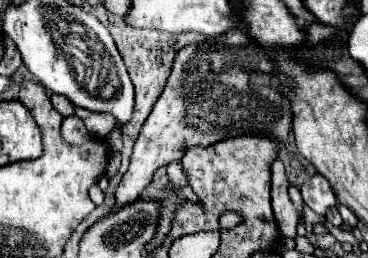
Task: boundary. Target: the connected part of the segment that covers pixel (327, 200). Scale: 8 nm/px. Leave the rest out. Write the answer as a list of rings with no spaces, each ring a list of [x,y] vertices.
[[[314,175],[312,179],[308,179],[304,185],[302,185],[302,199],[304,203],[316,211],[318,215],[326,215],[328,209],[336,207],[336,195],[330,187],[330,183],[322,177],[322,175]]]

